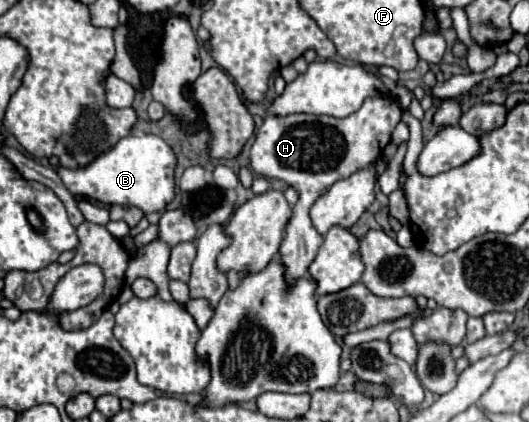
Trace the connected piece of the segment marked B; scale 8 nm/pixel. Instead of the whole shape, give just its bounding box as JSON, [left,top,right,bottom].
[56,133,176,213]

